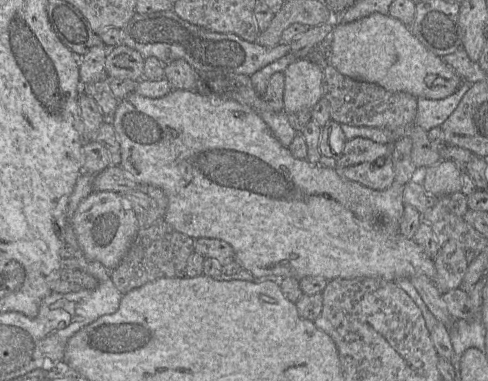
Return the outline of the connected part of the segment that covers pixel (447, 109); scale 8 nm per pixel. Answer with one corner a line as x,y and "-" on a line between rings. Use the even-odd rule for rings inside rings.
462,80
459,88
452,95
439,100
417,98
416,124
428,132
439,127
457,108
460,100
471,88
471,83

